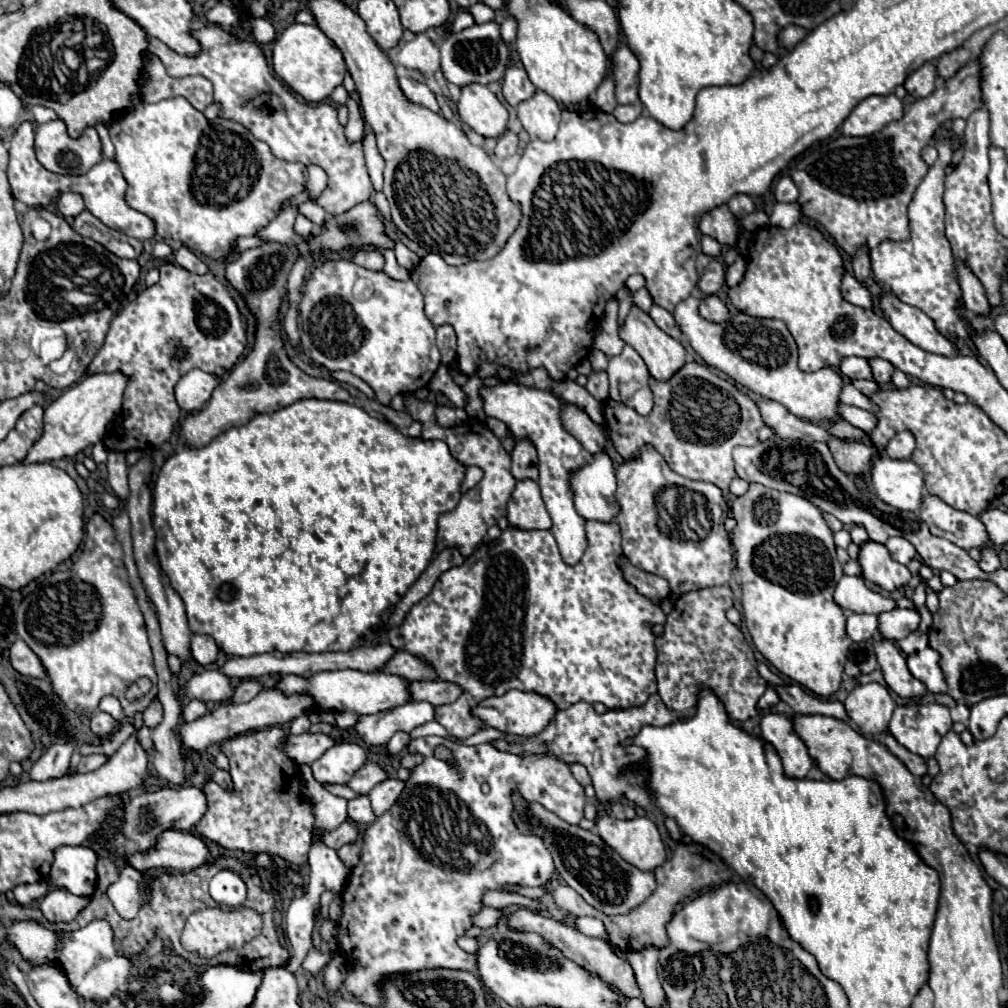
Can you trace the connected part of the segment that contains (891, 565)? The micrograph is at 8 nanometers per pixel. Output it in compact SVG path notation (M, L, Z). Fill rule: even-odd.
M866 541L860 545L860 557L858 563L862 567L862 577L878 587L882 587L888 593L898 591L900 587L908 585L910 571L894 561L888 553L888 549L882 543Z

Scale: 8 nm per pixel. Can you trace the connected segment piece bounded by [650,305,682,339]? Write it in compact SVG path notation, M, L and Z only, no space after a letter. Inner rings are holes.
M654 305L654 307L650 309L650 315L652 315L654 323L656 323L664 333L668 333L668 335L670 335L670 337L674 337L674 339L680 339L682 331L680 331L680 327L676 325L674 315L672 315L670 311L666 311L666 309L662 309L662 307Z

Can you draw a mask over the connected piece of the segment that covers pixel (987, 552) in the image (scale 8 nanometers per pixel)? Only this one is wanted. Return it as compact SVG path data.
M982 547L980 549L982 553L982 559L980 559L980 569L984 571L996 571L1000 567L1000 559L998 559L998 553L992 549L992 547Z

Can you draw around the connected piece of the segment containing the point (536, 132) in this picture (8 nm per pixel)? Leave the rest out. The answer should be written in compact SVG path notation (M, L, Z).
M536 91L534 97L522 101L516 111L528 135L542 141L552 141L560 123L560 107L548 93Z

